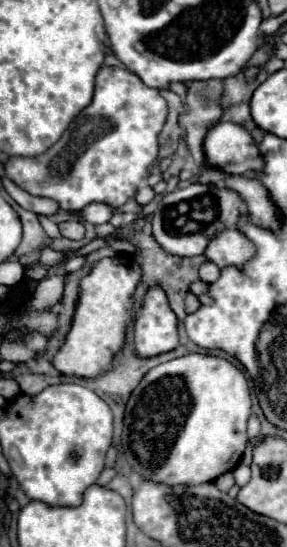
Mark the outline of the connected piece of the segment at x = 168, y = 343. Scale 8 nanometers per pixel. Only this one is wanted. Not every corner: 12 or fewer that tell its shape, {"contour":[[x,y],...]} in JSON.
{"contour":[[158,287],[134,323],[140,357],[178,347],[176,315]]}

